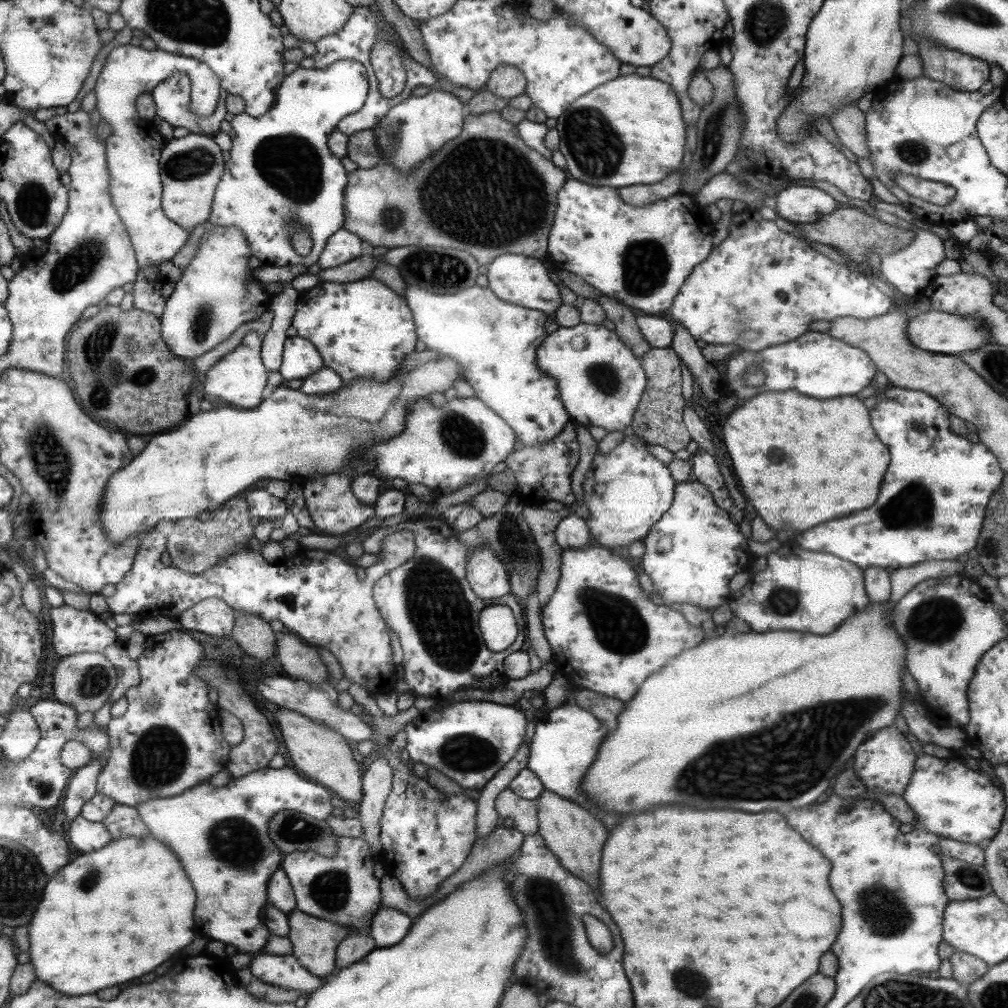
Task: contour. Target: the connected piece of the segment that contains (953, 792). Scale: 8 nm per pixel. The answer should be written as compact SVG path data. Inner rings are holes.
M953 750L953 754L947 759L926 753L918 755L903 799L912 808L919 829L960 843L985 845L998 836L1003 826L1006 796L990 782L988 775L968 770L960 762L958 750Z

